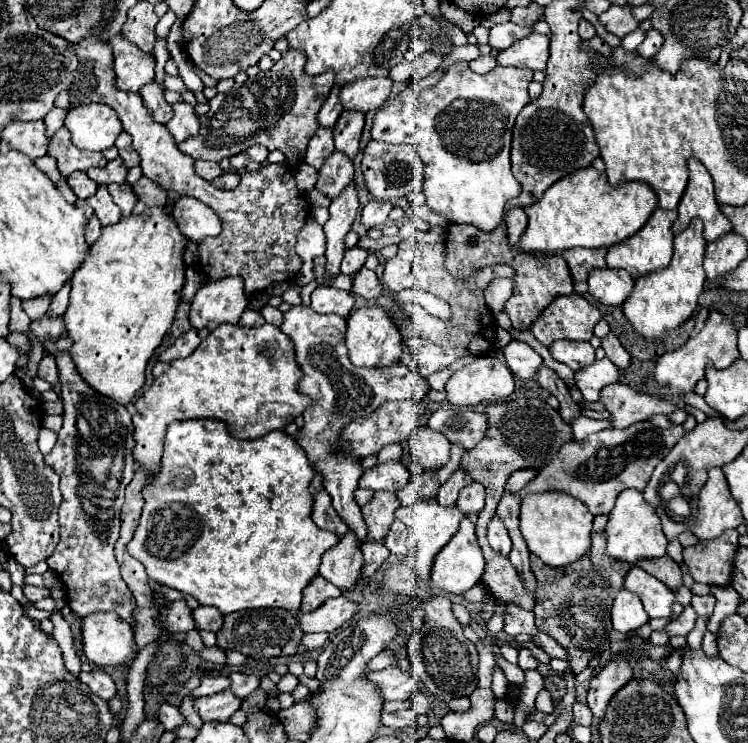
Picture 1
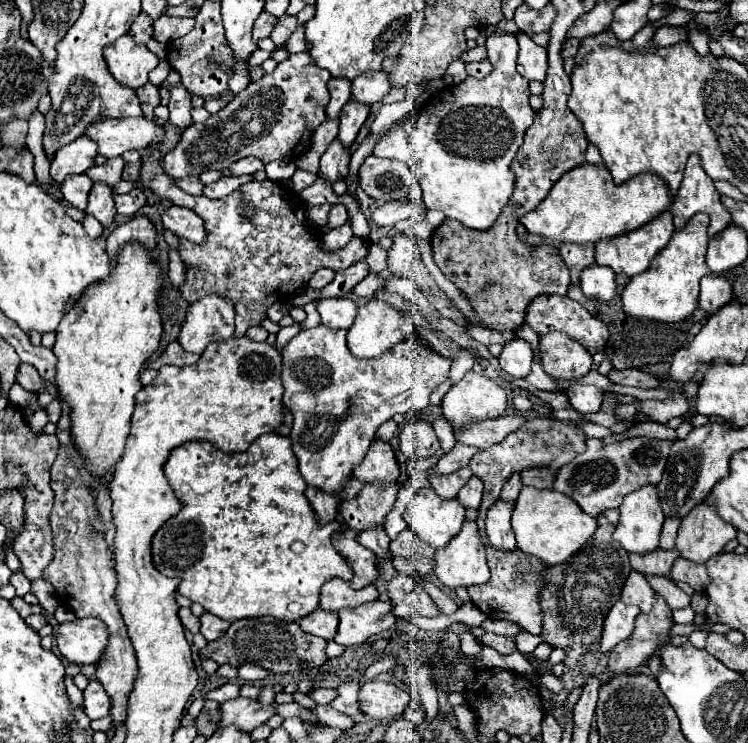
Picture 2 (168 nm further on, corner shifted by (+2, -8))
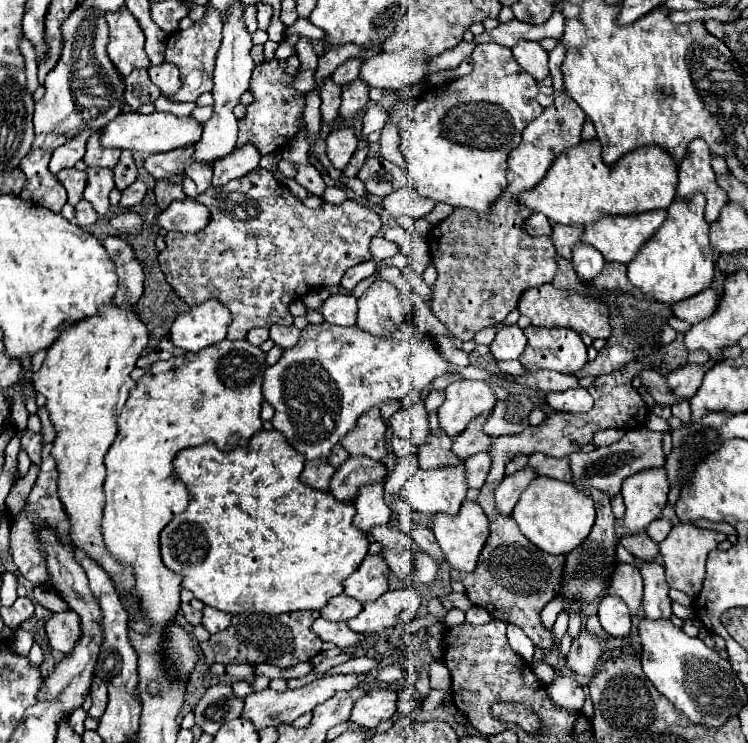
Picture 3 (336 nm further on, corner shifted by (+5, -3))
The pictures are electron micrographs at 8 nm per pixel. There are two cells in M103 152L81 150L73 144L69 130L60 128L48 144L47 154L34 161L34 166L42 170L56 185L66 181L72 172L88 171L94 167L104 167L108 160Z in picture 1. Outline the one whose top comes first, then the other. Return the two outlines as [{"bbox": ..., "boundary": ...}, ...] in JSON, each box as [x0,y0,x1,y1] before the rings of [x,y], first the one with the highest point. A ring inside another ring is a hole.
[{"bbox":[47,128,108,176],"boundary":[[[60,128],[48,144],[47,153],[56,159],[57,168],[62,176],[70,176],[72,172],[88,171],[94,167],[104,167],[108,160],[103,152],[81,150],[73,144],[69,130]]]},{"bbox":[34,153,66,185],"boundary":[[[48,153],[41,158],[34,161],[34,166],[39,170],[42,170],[56,185],[59,185],[66,181],[57,168],[57,162],[55,158],[52,158]]]}]

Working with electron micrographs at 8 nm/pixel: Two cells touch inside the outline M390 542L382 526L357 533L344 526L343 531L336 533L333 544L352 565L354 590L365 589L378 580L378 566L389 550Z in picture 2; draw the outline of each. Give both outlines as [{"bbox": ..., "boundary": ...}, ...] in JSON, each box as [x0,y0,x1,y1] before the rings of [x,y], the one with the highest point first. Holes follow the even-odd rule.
[{"bbox":[333,526,380,590],"boundary":[[[344,526],[343,531],[333,537],[333,544],[336,550],[351,563],[354,571],[351,586],[354,590],[360,590],[374,585],[378,580],[380,562],[374,551],[361,546],[356,538],[357,533],[350,527]]]},{"bbox":[356,526,391,562],"boundary":[[[382,526],[357,532],[356,540],[366,549],[373,550],[379,562],[385,557],[391,542],[390,537],[386,534]]]}]

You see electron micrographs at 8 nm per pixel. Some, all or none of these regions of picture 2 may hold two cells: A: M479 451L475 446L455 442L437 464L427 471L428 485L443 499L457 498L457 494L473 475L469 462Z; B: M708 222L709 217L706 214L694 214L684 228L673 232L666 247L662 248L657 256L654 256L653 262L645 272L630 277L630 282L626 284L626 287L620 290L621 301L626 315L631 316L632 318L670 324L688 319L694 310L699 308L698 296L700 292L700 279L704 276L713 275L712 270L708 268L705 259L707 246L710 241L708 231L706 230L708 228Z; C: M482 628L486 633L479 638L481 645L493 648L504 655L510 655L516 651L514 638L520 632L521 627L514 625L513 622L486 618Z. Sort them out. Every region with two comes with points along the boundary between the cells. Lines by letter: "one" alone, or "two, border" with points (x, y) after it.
A: two, border (468, 465), (463, 465), (452, 473), (436, 473), (429, 477)
B: one
C: two, border (486, 633), (494, 632), (513, 638)

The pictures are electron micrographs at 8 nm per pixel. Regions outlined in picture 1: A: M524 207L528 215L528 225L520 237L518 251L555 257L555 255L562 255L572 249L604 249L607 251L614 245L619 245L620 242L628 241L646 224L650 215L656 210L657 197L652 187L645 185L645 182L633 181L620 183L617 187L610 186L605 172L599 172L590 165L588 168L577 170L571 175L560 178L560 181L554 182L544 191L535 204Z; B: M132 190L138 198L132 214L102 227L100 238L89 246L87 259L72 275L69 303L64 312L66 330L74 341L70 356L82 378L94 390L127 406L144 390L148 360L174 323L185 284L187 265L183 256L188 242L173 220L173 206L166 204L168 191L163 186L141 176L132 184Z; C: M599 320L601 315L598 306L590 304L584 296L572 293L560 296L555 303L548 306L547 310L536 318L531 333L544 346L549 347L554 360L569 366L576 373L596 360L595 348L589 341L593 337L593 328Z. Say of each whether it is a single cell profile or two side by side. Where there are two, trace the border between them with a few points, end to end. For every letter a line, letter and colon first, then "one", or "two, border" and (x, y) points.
A: one
B: two, border (165, 205), (149, 206), (138, 213), (132, 213)
C: two, border (588, 341), (559, 339), (549, 347)

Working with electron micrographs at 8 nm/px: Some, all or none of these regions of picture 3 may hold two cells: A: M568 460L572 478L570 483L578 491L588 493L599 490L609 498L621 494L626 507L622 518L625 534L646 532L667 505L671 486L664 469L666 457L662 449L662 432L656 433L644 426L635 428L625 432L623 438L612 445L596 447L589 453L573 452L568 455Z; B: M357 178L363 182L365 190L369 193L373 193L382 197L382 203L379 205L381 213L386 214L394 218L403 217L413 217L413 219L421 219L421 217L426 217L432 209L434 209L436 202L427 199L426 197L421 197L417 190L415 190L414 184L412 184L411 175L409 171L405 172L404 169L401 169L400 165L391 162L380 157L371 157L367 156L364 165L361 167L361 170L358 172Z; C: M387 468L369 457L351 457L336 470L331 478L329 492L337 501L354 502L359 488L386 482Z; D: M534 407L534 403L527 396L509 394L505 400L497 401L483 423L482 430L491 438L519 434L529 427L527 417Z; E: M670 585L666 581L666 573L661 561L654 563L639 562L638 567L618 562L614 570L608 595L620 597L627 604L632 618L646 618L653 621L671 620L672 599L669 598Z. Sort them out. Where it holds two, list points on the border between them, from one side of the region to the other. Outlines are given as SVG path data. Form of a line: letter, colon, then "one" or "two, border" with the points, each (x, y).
A: two, border (663, 468), (646, 468), (642, 471), (634, 472), (622, 483), (621, 493)
B: two, border (411, 184), (407, 183), (382, 198)
C: one
D: one
E: two, border (638, 567), (643, 584), (643, 594), (640, 603), (641, 616)

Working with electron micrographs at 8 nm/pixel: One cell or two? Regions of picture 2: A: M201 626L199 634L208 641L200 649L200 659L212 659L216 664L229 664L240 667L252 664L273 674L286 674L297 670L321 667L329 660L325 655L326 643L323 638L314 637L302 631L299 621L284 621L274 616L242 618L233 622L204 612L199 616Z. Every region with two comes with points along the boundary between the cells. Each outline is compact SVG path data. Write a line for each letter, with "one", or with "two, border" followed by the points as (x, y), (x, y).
A: two, border (231, 622), (220, 637), (208, 641)

